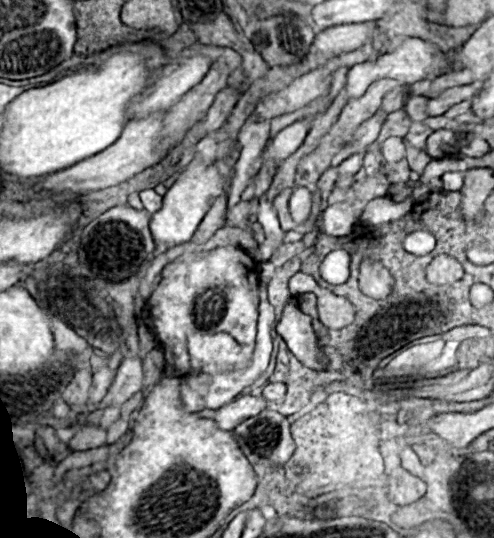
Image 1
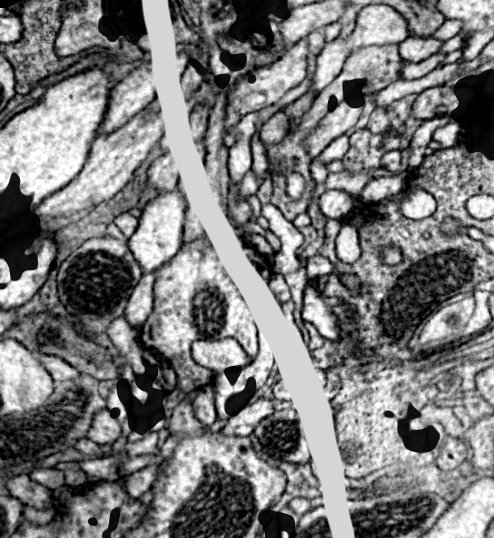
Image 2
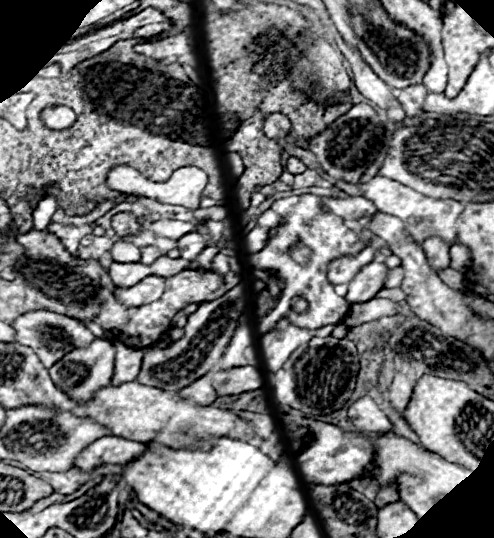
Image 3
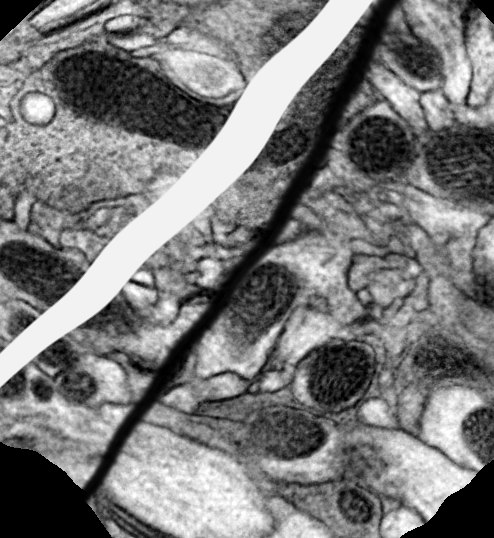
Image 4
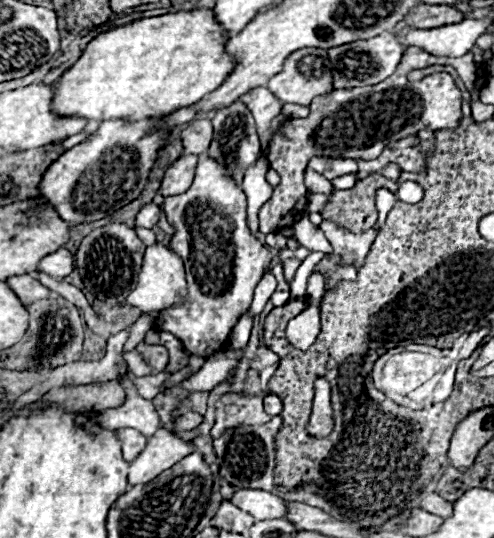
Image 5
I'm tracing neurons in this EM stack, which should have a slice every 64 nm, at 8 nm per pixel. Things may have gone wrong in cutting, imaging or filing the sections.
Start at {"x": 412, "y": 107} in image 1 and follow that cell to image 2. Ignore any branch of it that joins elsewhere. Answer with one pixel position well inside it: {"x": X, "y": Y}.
{"x": 411, "y": 71}

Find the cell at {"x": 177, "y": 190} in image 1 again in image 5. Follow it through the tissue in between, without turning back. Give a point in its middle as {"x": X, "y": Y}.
{"x": 161, "y": 284}

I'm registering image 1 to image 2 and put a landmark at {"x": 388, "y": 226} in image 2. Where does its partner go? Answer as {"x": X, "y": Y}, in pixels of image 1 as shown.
{"x": 381, "y": 255}

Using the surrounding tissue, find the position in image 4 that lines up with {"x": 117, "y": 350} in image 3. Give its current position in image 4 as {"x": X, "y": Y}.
{"x": 127, "y": 371}

